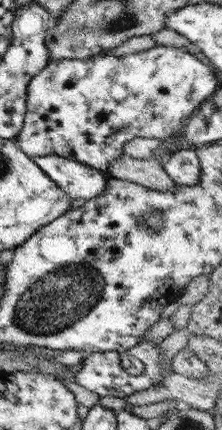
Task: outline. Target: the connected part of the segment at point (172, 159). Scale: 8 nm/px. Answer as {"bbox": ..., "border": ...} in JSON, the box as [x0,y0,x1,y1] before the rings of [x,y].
{"bbox":[162,147,199,185],"border":[[[189,147],[172,151],[162,166],[168,177],[177,185],[196,185],[199,182],[199,161],[195,150]]]}

